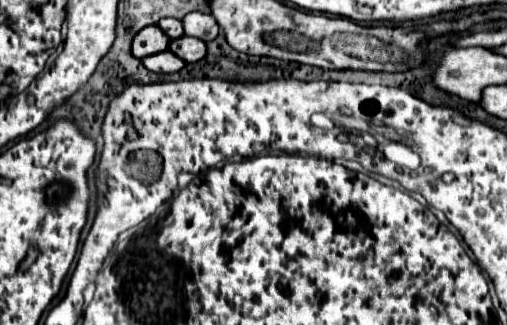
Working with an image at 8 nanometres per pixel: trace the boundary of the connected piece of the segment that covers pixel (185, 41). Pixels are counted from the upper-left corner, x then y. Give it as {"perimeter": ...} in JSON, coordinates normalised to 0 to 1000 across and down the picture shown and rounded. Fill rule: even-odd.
{"perimeter":[[[355,111],[343,117],[331,142],[335,160],[343,160],[351,178],[359,178],[363,191],[391,191],[402,178],[406,166],[406,135],[391,117],[375,117],[375,111]]]}

